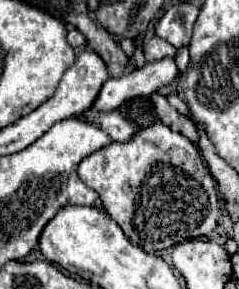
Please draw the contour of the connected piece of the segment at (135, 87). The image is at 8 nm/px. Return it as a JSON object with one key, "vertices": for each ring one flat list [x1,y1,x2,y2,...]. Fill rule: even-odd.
{"vertices":[[163,57,159,61,147,63,145,67,137,69,129,75,123,75,117,79,111,77,103,85,93,109,113,111,133,97,149,97,157,89,167,87,177,75,179,75,179,69,177,69,175,59]]}

